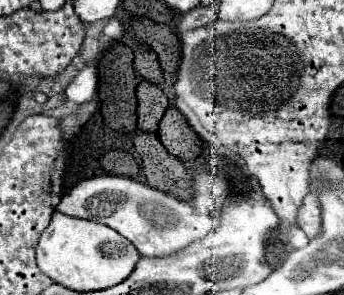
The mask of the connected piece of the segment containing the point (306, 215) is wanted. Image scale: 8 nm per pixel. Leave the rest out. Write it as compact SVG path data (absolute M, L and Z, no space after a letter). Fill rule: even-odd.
M309 193L299 209L299 227L307 237L315 237L321 231L321 203L317 203L317 193Z

